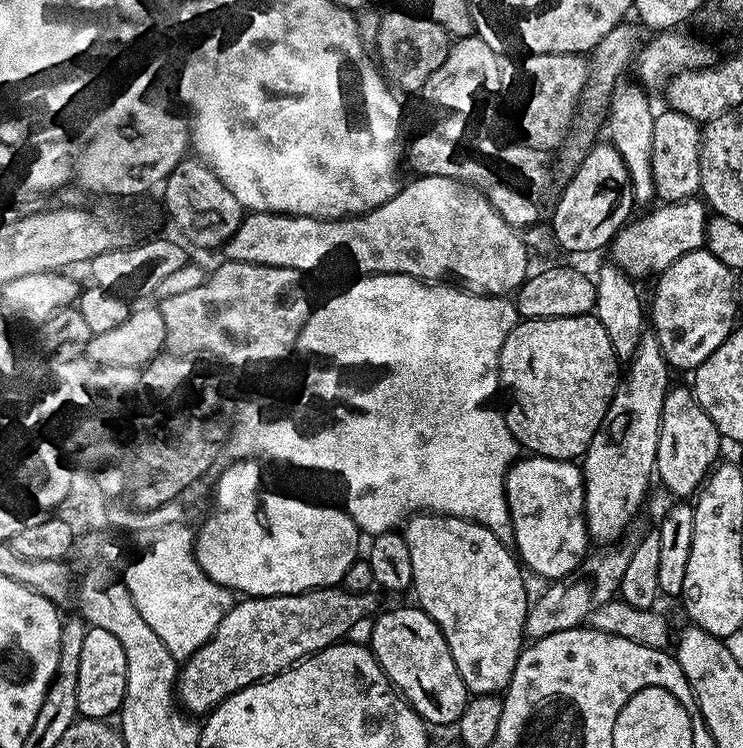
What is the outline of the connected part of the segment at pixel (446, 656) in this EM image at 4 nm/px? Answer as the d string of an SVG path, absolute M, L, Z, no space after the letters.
M418 606L411 607L381 611L372 622L370 647L392 687L425 722L455 725L462 718L462 710L466 710L470 693L434 618Z

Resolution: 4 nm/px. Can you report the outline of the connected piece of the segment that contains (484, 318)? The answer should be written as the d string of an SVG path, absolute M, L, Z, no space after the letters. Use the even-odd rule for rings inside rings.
M402 274L361 276L353 281L349 288L326 297L324 304L317 303L308 315L306 326L302 326L298 348L301 353L308 352L304 373L293 384L286 385L281 392L268 392L265 396L256 396L245 408L243 405L239 409L236 426L232 429L230 437L231 459L242 460L246 454L259 454L261 457L269 456L272 460L281 460L288 468L325 476L329 486L336 491L337 498L341 500L337 501L343 505L361 533L369 537L395 529L419 513L430 512L437 516L457 516L463 520L473 520L475 524L486 526L486 530L493 532L503 544L515 545L504 479L508 477L508 469L517 459L518 445L508 428L507 415L501 409L500 412L496 409L496 391L501 391L502 388L502 346L518 323L515 303L508 296L476 296L448 282L425 282Z

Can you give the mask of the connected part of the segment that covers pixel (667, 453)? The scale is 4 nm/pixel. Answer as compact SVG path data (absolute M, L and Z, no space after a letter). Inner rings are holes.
M669 387L666 402L662 406L656 467L658 480L661 480L676 498L692 498L700 491L700 485L708 478L709 472L716 467L720 456L722 437L710 422L710 417L694 398L691 387ZM720 456L720 457L719 457ZM689 496L689 497L688 497Z

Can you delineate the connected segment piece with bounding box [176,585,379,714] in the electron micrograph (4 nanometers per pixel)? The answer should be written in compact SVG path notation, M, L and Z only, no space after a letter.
M341 585L326 588L315 588L309 592L299 592L298 594L282 594L281 596L250 596L247 598L240 598L233 603L229 612L222 618L222 622L218 622L218 630L214 630L214 634L206 641L193 656L188 657L183 661L182 667L179 669L176 677L176 699L181 708L189 714L207 714L213 708L217 708L221 702L228 696L233 696L238 690L249 688L252 684L259 684L262 680L268 680L272 676L277 676L279 672L284 672L287 668L293 667L305 660L308 656L313 656L315 652L320 652L323 648L329 648L332 643L337 643L345 636L351 629L352 631L357 627L364 617L372 616L377 613L379 609L378 600L373 595L373 591L367 592L350 592L346 591Z

